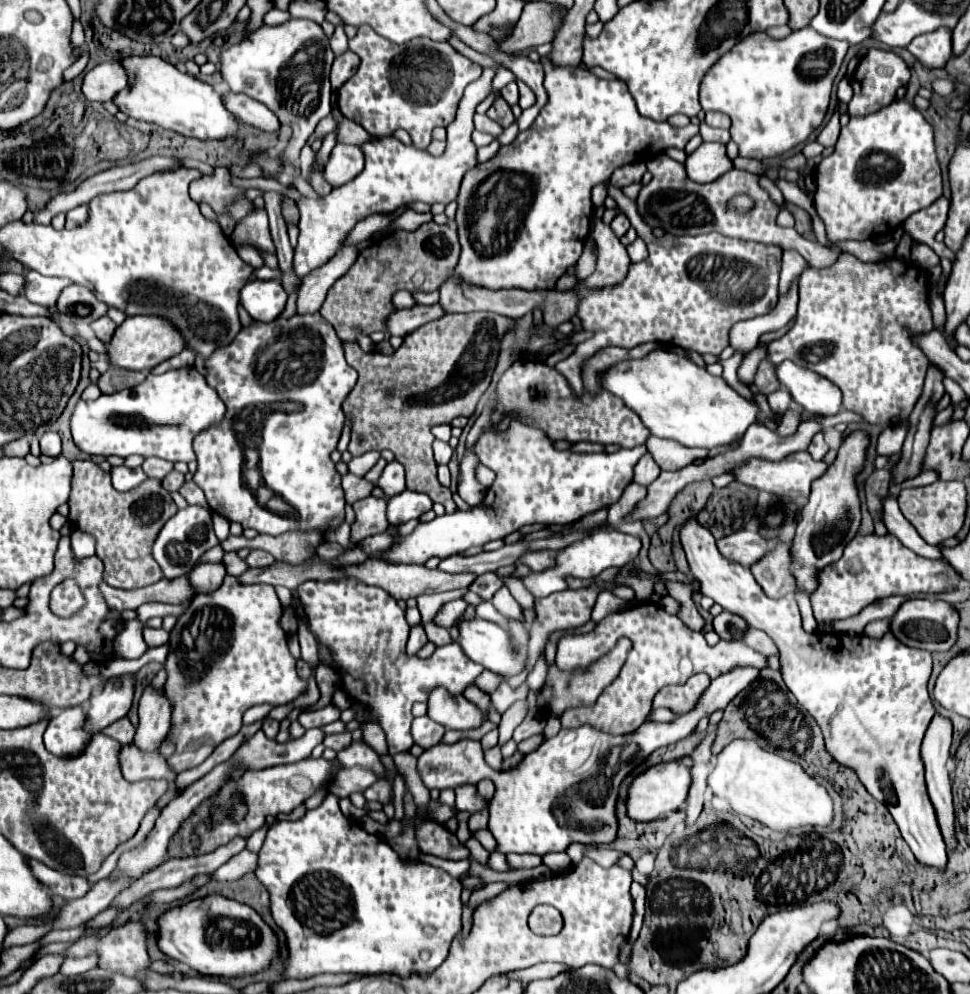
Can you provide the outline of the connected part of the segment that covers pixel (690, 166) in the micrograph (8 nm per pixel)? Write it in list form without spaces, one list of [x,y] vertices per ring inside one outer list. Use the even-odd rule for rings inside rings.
[[[702,143],[686,159],[688,177],[696,183],[712,183],[722,177],[722,173],[728,173],[732,167],[732,159],[728,159],[726,145],[722,143]]]

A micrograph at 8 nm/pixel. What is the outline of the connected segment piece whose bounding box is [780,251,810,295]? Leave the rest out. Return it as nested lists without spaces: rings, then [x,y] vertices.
[[[786,251],[782,255],[782,273],[780,273],[780,295],[786,295],[786,289],[790,289],[790,281],[794,277],[800,277],[804,269],[808,269],[806,261],[796,251]]]

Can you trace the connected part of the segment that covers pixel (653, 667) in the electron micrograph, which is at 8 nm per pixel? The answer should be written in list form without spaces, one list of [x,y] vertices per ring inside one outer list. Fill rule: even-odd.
[[[642,603],[630,611],[608,615],[590,633],[584,635],[566,633],[558,643],[556,665],[564,671],[586,669],[602,655],[600,641],[610,641],[612,645],[612,641],[618,641],[620,637],[628,637],[632,641],[632,651],[618,679],[602,691],[602,695],[592,707],[564,711],[562,715],[564,729],[590,725],[602,733],[626,735],[644,723],[646,715],[650,713],[654,695],[666,685],[682,685],[694,673],[708,673],[710,679],[714,679],[736,665],[752,665],[758,669],[766,667],[766,657],[754,651],[752,647],[740,641],[722,641],[722,639],[718,641],[716,647],[710,647],[706,645],[702,633],[688,629],[676,615],[668,615],[664,609],[652,603]]]

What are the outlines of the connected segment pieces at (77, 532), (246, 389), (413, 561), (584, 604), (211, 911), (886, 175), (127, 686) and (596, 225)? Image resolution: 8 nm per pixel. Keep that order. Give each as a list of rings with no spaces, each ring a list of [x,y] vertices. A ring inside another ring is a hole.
[[[74,529],[72,535],[70,535],[70,539],[72,539],[74,555],[76,555],[78,559],[90,557],[90,555],[96,553],[96,541],[94,541],[94,537],[90,537],[86,531],[82,531],[82,529]]]
[[[320,313],[294,315],[290,319],[280,317],[272,323],[252,321],[248,327],[240,329],[238,337],[230,345],[218,349],[214,357],[202,359],[200,373],[226,405],[226,417],[214,425],[214,429],[204,429],[194,439],[194,453],[198,461],[194,483],[204,491],[210,509],[228,521],[240,523],[242,529],[256,529],[266,535],[282,535],[296,529],[318,529],[326,533],[328,529],[340,525],[344,521],[346,501],[340,485],[342,477],[336,471],[330,453],[336,449],[344,425],[342,401],[356,385],[358,373],[346,363],[342,341],[334,333],[334,327],[322,321]],[[254,449],[258,451],[256,467],[262,481],[290,505],[290,511],[284,515],[260,505],[256,493],[246,485],[244,473],[248,469],[248,453]]]
[[[510,417],[510,429],[506,433],[490,433],[486,427],[472,447],[478,461],[496,473],[496,481],[486,489],[482,503],[470,511],[454,511],[452,515],[446,513],[428,523],[418,523],[410,535],[386,549],[382,559],[392,565],[424,565],[430,557],[446,559],[458,555],[470,547],[502,539],[524,525],[572,523],[586,513],[616,503],[624,487],[632,481],[634,465],[646,453],[644,445],[616,453],[558,451],[552,445],[554,441],[546,433],[536,425],[526,425],[520,417]]]
[[[594,583],[592,587],[588,589],[566,589],[566,591],[560,591],[560,593],[552,593],[550,597],[540,597],[540,599],[534,599],[534,611],[536,611],[536,619],[530,627],[530,643],[528,643],[528,653],[526,653],[526,673],[520,673],[518,677],[512,677],[508,679],[508,685],[512,689],[518,689],[524,679],[528,677],[528,673],[534,669],[534,663],[538,661],[540,653],[544,651],[544,645],[548,641],[548,637],[554,633],[554,631],[568,631],[568,629],[576,629],[580,625],[584,625],[588,619],[590,619],[590,611],[596,603],[596,597],[600,591],[608,591],[612,589],[614,583]]]
[[[208,895],[176,905],[158,919],[158,949],[174,961],[188,965],[202,975],[244,975],[270,965],[278,953],[274,931],[248,905],[238,905],[222,895]]]
[[[906,101],[892,103],[888,107],[882,107],[878,113],[870,113],[866,117],[850,117],[848,125],[842,127],[842,131],[840,131],[840,137],[838,137],[838,143],[834,147],[834,153],[822,159],[822,163],[814,171],[814,177],[816,177],[816,185],[818,185],[816,195],[814,195],[814,207],[816,207],[818,217],[826,223],[826,233],[828,233],[830,241],[846,241],[846,239],[864,241],[864,239],[870,239],[874,235],[886,235],[888,229],[892,231],[894,227],[902,225],[912,213],[930,207],[942,195],[942,175],[940,175],[940,165],[938,165],[938,159],[936,159],[936,151],[934,151],[934,131],[930,127],[930,123]]]
[[[134,673],[108,679],[102,691],[90,697],[90,709],[86,713],[86,729],[100,733],[106,725],[122,719],[132,705],[134,685],[136,685]]]
[[[601,218],[593,219],[590,235],[598,247],[598,265],[596,271],[586,279],[586,287],[604,289],[606,285],[614,285],[622,281],[630,265],[626,247],[620,243],[620,239],[612,233],[609,225],[602,222]]]

